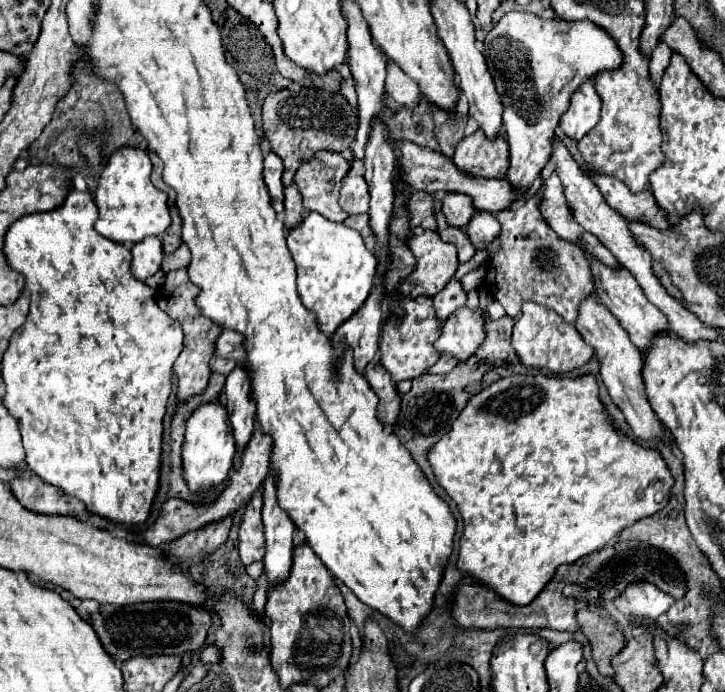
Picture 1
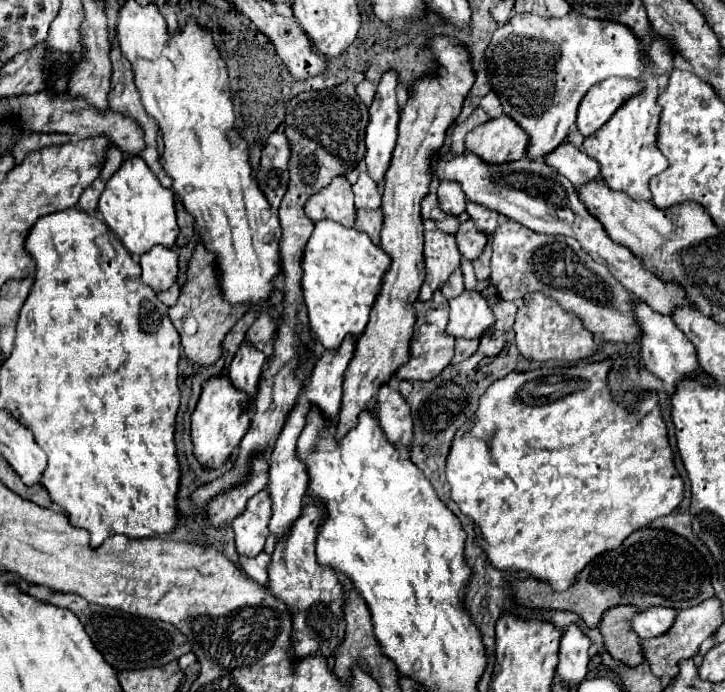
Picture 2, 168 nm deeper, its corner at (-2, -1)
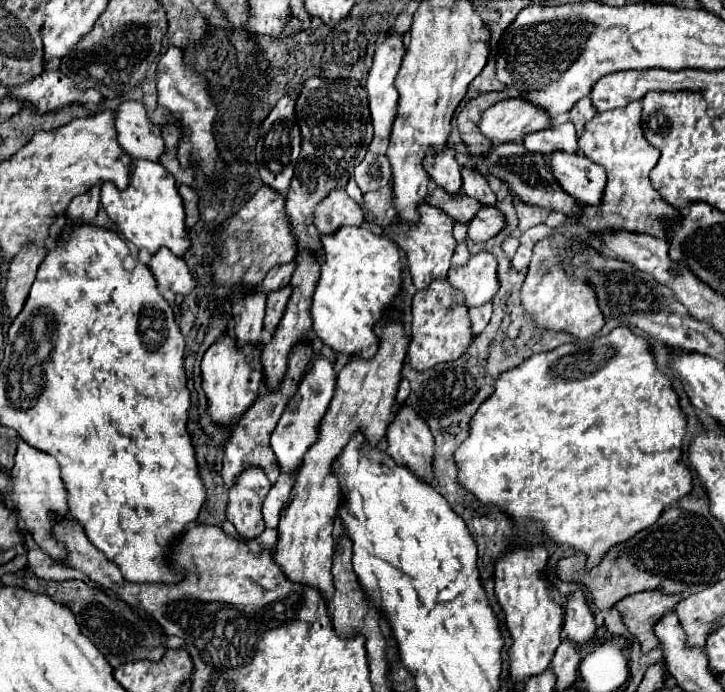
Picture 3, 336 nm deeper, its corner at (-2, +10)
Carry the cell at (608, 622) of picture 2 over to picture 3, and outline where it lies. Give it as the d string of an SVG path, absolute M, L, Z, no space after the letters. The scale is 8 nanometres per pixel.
M643 591L631 597L625 597L615 607L623 615L629 631L639 639L643 653L655 649L659 639L653 631L655 621L659 621L665 613L673 611L681 601L681 595L665 595L661 591Z

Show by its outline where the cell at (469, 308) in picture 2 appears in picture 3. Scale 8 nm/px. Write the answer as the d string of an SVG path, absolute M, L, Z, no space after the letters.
M477 253L465 265L453 265L447 279L455 289L465 293L467 307L483 305L499 291L497 259L491 253Z

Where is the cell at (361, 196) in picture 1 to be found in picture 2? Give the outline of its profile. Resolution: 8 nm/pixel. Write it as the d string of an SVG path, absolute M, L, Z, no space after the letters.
M367 172L359 174L359 180L353 184L353 192L355 192L355 208L365 210L381 208L381 192L377 184L367 176Z

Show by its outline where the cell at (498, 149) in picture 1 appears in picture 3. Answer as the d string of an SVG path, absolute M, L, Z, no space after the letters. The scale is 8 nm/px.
M503 99L487 109L479 121L479 129L493 143L521 141L527 133L547 129L551 117L545 109L533 105L527 99Z

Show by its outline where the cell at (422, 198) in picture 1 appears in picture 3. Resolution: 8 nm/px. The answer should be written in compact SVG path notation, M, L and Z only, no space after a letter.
M439 187L433 189L429 203L433 207L439 207L449 217L453 217L455 221L461 221L461 223L469 223L477 215L477 211L483 207L479 201L467 197L463 191L449 195L445 189L439 189Z

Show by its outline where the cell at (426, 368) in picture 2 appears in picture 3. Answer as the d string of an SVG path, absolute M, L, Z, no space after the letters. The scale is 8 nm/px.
M435 279L427 289L413 295L413 339L409 343L409 365L417 371L435 367L437 363L455 361L473 343L471 319L463 295L451 287L447 279Z

